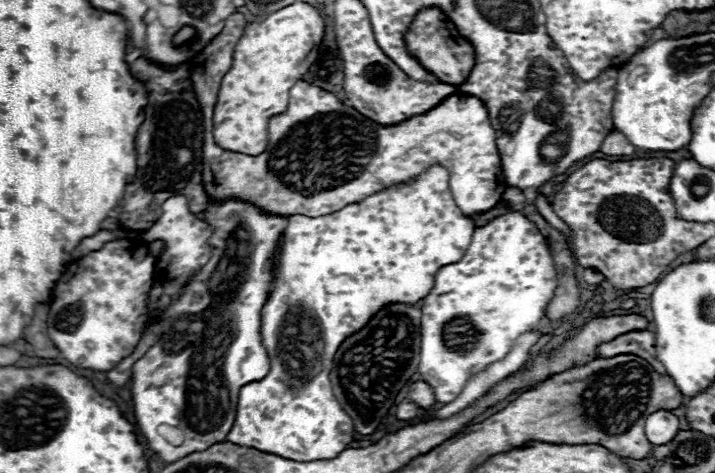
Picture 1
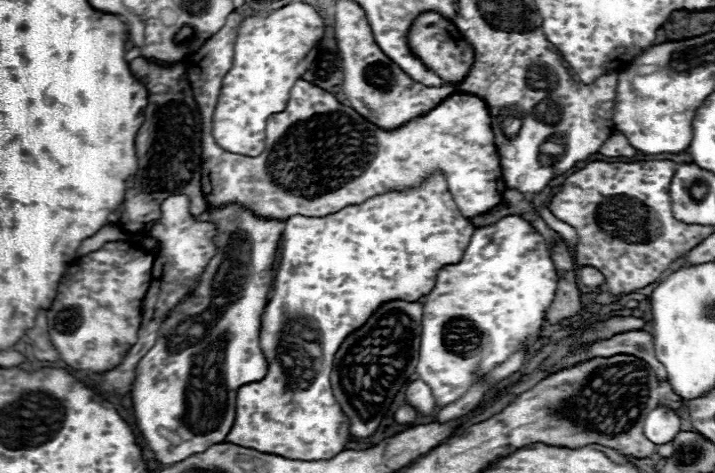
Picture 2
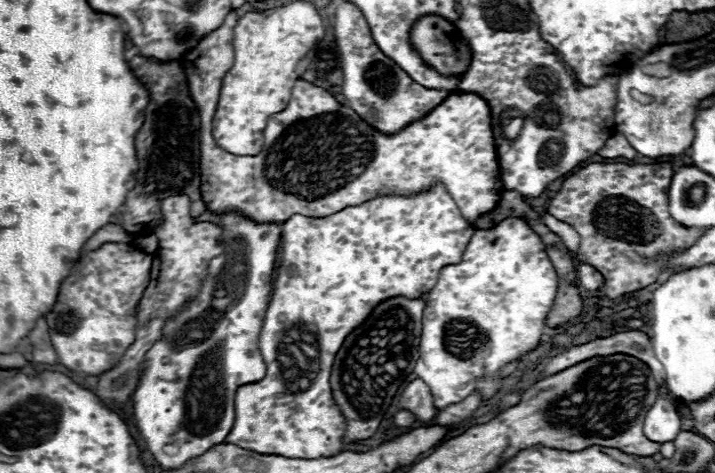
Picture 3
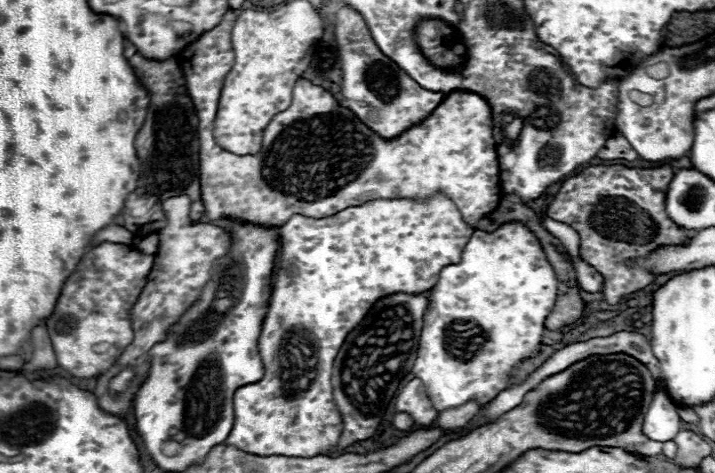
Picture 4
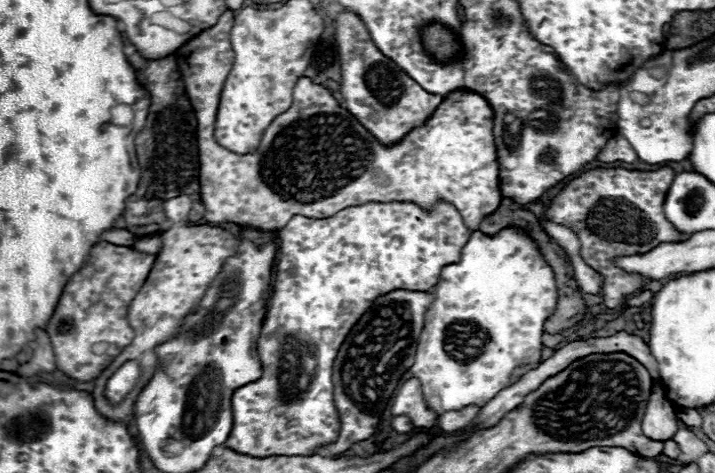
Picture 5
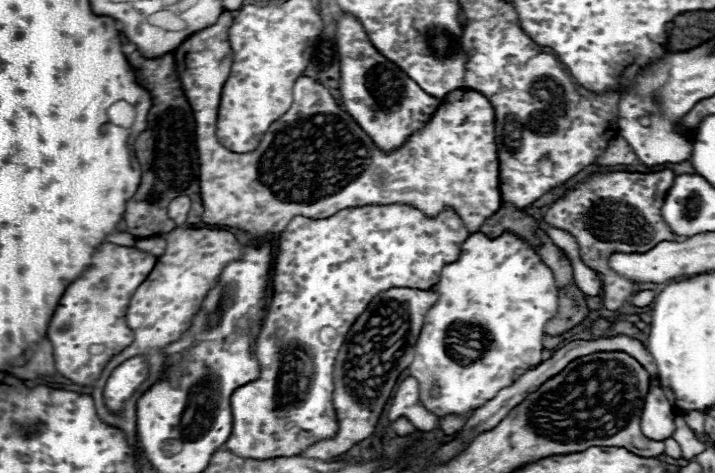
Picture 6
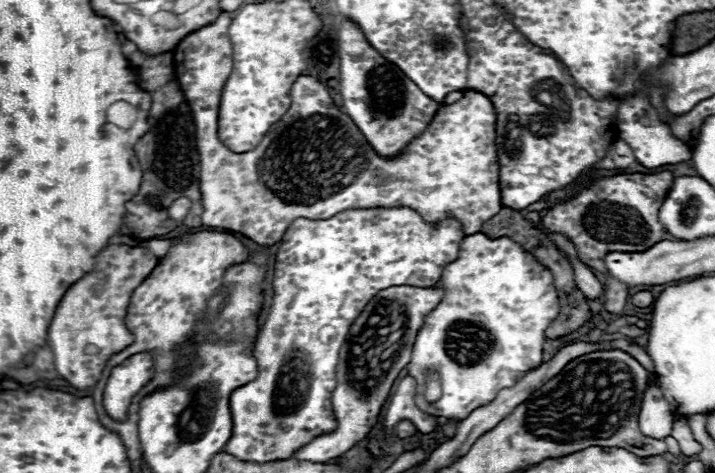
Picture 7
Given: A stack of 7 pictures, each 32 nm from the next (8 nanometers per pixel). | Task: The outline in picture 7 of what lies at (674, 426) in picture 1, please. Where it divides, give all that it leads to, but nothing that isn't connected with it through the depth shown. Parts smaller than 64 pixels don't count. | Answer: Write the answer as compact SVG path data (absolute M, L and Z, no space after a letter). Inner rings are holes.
M648 374L652 382L648 382L648 388L642 398L642 408L638 414L638 426L644 436L650 438L666 438L670 436L674 414L668 408L668 402L664 400L658 384L654 382L654 374Z

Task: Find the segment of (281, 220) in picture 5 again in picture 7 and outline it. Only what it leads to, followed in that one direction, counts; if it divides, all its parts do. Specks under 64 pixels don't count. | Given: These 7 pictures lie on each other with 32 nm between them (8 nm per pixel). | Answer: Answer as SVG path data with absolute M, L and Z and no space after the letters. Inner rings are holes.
M222 12L212 24L188 34L178 42L174 52L174 72L182 94L192 110L196 124L196 148L200 154L200 192L202 192L202 224L208 228L240 232L260 246L280 242L286 228L296 218L328 220L344 210L358 208L414 208L422 220L434 224L444 218L454 218L466 236L482 230L482 224L502 210L498 186L498 158L496 158L496 112L490 100L480 92L460 90L452 104L440 104L434 120L422 136L418 136L408 150L392 160L380 158L356 124L344 114L328 90L312 76L298 76L292 84L288 112L270 126L262 142L250 150L236 154L228 150L218 138L218 110L220 94L232 72L232 44L228 38L230 12Z

